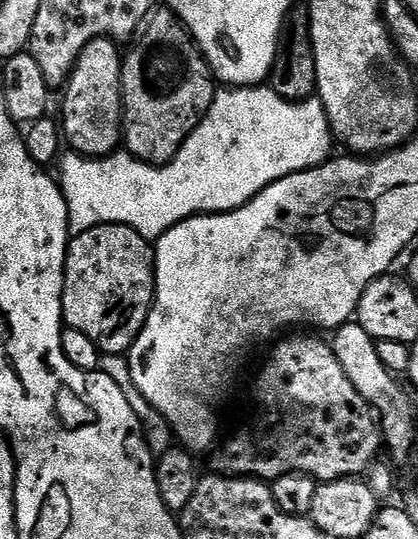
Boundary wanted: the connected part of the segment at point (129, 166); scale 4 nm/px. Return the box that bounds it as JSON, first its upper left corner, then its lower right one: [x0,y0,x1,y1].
[59,87,334,239]

